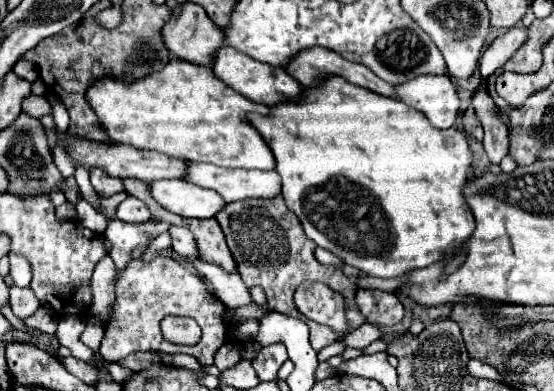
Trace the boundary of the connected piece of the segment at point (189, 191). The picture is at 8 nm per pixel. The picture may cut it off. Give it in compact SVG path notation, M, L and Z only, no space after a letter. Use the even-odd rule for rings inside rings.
M178 178L150 182L150 194L160 206L184 218L212 218L226 204L216 192Z

